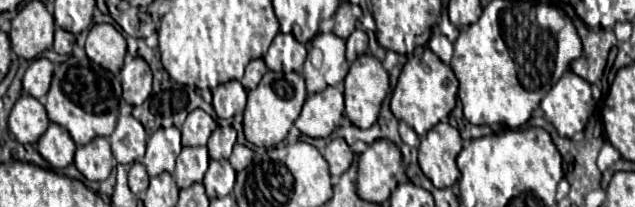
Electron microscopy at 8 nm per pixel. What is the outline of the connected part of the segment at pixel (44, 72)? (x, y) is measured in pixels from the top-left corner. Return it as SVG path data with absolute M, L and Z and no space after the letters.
M44 57L40 59L34 59L30 63L30 67L26 69L24 73L24 79L22 79L22 85L24 85L24 91L36 99L42 99L48 89L50 89L50 81L52 81L52 63Z

